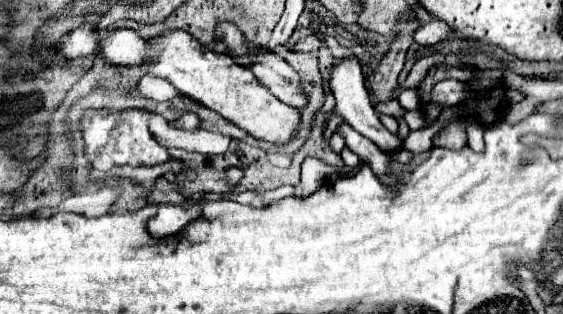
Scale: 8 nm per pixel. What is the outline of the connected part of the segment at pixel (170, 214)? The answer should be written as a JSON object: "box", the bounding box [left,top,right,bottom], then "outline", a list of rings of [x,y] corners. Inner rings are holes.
{"box":[148,197,202,237],"outline":[[[188,197],[184,203],[148,203],[150,207],[156,207],[156,215],[148,223],[148,233],[152,237],[162,235],[174,235],[202,213],[202,197]]]}

